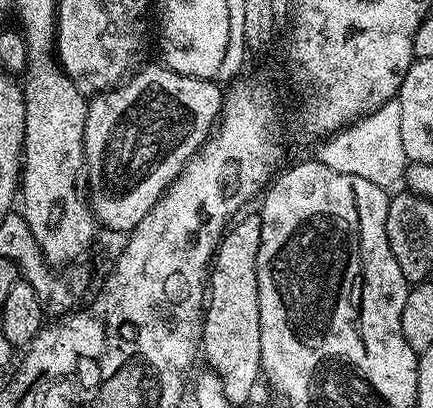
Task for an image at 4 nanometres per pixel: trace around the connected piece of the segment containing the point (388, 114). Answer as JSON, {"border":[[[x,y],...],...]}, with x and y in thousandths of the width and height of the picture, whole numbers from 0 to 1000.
{"border":[[[915,243],[891,248],[843,292],[824,292],[741,350],[748,350],[734,373],[741,400],[762,404],[762,414],[781,414],[781,424],[845,434],[845,444],[864,444],[864,453],[889,463],[912,461],[912,449],[921,439],[926,446],[942,417],[947,392],[938,385],[938,365],[928,365],[928,297],[924,257]]]}

